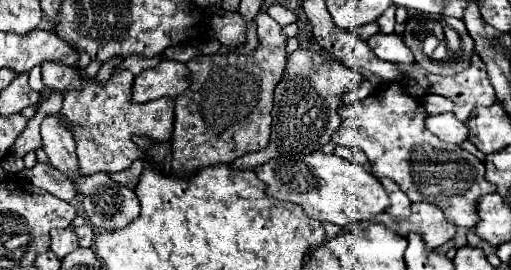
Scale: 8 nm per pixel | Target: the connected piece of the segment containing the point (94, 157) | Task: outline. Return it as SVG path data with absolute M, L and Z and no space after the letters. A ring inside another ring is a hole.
M129 70L115 72L107 82L97 82L95 78L83 78L81 90L63 92L61 114L73 126L73 138L77 144L77 160L79 172L83 176L91 176L97 172L123 172L131 166L131 162L139 158L151 158L155 162L163 162L171 150L171 128L173 128L173 100L153 100L145 104L131 102L131 86L133 74ZM131 136L147 136L153 140L153 148L149 152L141 152Z

